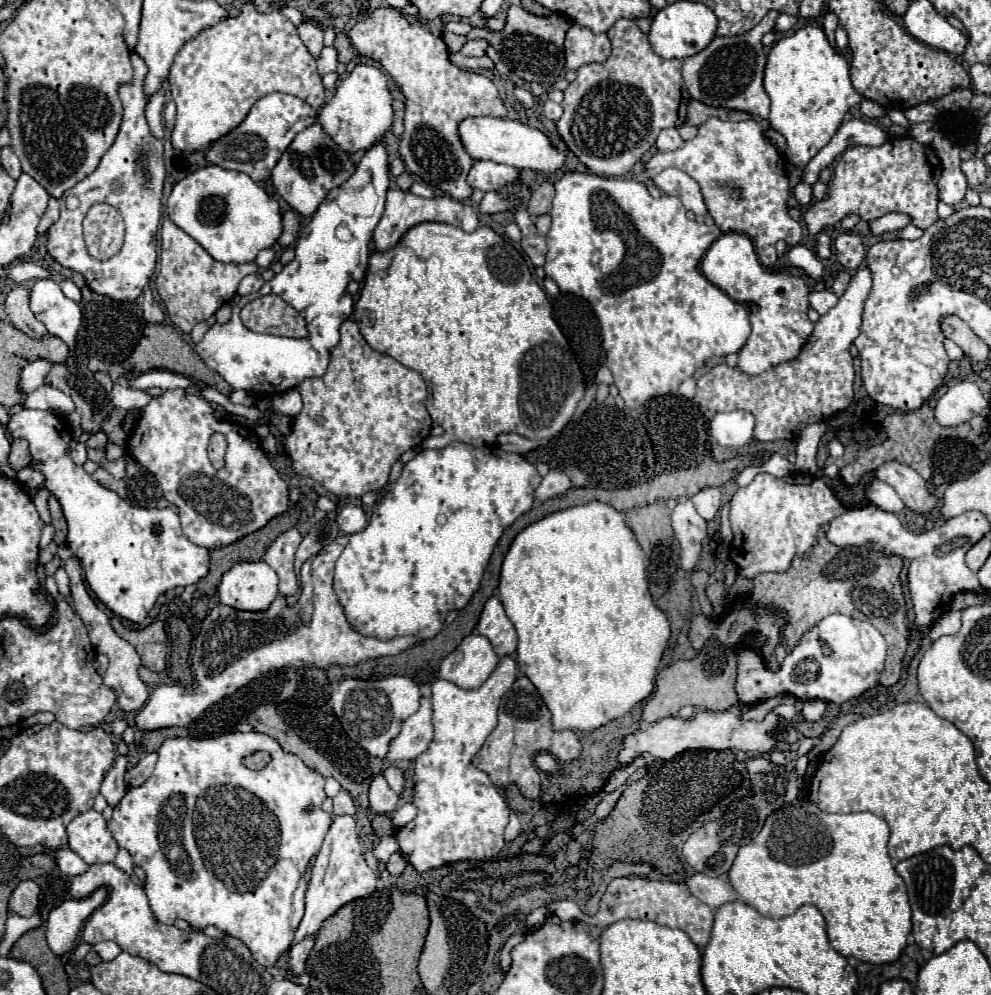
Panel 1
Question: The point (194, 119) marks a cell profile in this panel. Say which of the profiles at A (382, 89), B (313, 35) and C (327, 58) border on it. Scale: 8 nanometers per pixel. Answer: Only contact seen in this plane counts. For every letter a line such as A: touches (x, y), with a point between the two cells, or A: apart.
A: touches (325, 103)
B: touches (305, 45)
C: touches (317, 68)

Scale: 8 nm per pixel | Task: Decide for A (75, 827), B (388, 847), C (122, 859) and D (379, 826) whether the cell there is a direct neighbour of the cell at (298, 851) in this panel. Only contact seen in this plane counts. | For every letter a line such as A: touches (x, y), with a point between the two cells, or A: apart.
A: touches (113, 835)
B: apart
C: touches (130, 855)
D: apart

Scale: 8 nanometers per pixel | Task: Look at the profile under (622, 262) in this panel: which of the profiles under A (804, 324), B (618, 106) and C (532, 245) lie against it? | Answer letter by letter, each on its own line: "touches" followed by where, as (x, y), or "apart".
A: touches (710, 280)
B: touches (606, 176)
C: touches (546, 251)

